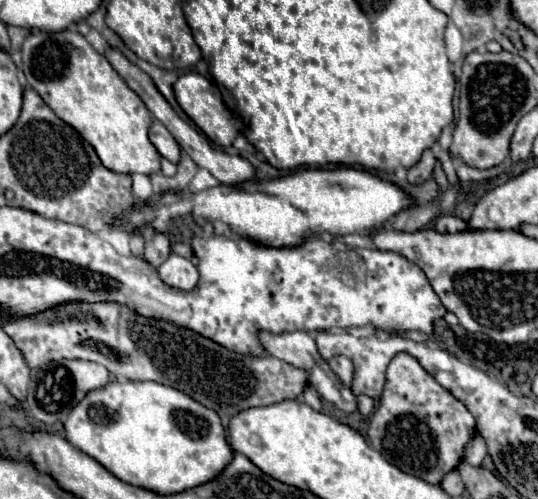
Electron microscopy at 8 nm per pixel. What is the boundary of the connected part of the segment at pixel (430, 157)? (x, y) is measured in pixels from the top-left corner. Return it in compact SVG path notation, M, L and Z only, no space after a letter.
M424 150L422 158L418 160L416 166L412 166L408 170L408 182L412 184L420 184L424 182L428 176L432 176L432 170L434 170L434 164L436 164L436 156L432 150Z

